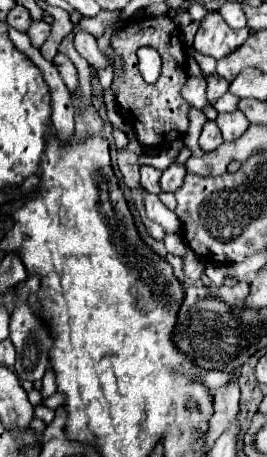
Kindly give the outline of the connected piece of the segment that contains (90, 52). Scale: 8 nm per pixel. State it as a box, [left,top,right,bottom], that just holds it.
[73,24,107,68]

